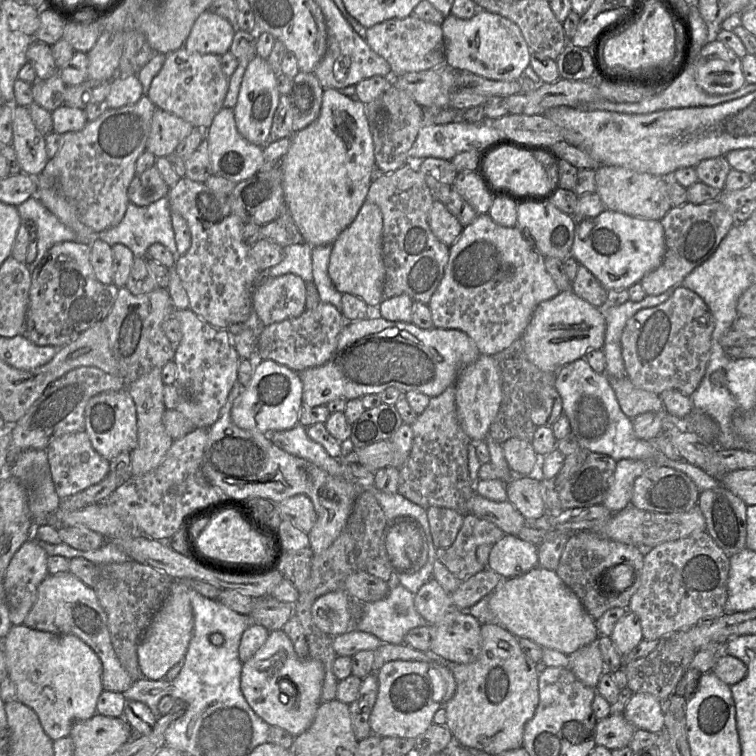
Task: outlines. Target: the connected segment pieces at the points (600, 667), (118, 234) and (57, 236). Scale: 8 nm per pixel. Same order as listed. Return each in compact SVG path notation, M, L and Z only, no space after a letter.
M598 639L578 649L571 655L568 668L586 686L596 688L601 676L606 672Z
M167 196L160 198L148 206L142 207L129 202L121 222L114 227L98 233L98 239L106 242L110 246L123 244L133 252L135 257L146 258L148 248L154 243L164 245L175 256L175 261L181 256L178 254L175 243L171 220L171 207Z
M37 197L28 198L17 206L17 210L22 220L33 220L37 226L37 255L34 261L28 264L31 273L53 245L65 241L77 241L76 234L51 213Z

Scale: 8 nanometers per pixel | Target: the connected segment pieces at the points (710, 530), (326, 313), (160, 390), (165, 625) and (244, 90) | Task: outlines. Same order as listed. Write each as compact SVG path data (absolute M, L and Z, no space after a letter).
M722 485L701 491L697 503L706 522L705 531L732 556L746 548L747 505Z
M320 302L300 316L262 327L256 341L256 355L261 360L272 360L296 372L317 367L329 360L337 347L338 336L346 320L332 304Z
M154 368L149 373L126 386L127 392L135 403L137 414L138 442L136 448L130 452L132 476L142 476L156 469L174 441L168 435L162 423L162 417L166 408L164 404L164 384L161 378L161 371L162 368Z
M175 580L159 611L152 618L137 647L138 663L144 678L164 679L168 671L184 659L194 627L194 615L189 586L182 580Z
M255 55L247 65L237 102L233 108L236 128L243 138L260 147L264 147L269 142L272 120L279 97L277 74L270 68L266 59Z

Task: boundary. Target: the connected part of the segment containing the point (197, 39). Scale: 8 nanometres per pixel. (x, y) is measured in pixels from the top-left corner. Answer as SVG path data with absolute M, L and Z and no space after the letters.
M208 9L194 22L183 47L200 54L223 55L228 52L234 33L228 20Z

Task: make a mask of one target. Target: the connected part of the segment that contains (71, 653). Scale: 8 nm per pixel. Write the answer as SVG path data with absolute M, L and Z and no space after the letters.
M12 625L2 642L6 669L16 688L16 700L30 707L52 740L70 735L77 721L97 713L97 701L103 692L102 663L94 650L73 634L55 634Z

